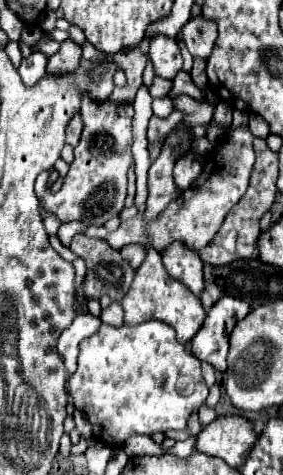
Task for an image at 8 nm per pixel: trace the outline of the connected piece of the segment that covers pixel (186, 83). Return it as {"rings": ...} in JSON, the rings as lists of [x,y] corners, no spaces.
{"rings":[[[184,70],[174,78],[174,86],[172,86],[170,98],[178,96],[178,94],[188,94],[188,96],[192,96],[192,98],[196,98],[196,100],[202,100],[202,98],[204,98],[204,92],[192,82],[190,72],[184,72]]]}

